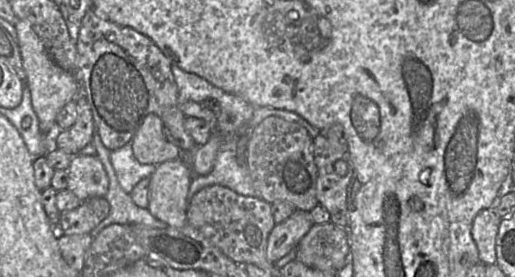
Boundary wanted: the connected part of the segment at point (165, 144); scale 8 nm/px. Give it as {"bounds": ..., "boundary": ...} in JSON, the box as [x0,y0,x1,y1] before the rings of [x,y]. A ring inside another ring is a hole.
{"bounds":[131,113,182,164],"boundary":[[[155,113],[145,116],[131,144],[135,158],[142,164],[161,164],[177,159],[182,154],[170,133],[165,130],[162,119]]]}

